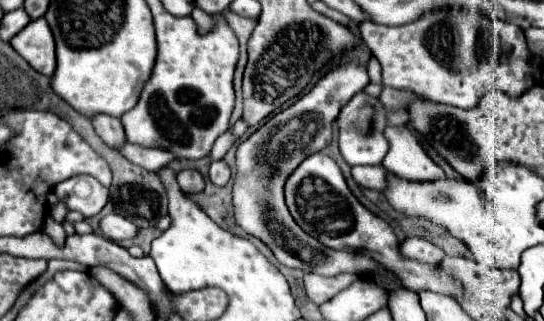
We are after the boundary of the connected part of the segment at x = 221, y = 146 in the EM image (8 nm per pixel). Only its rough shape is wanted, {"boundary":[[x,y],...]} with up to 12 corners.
{"boundary":[[222,134],[212,150],[212,160],[224,158],[238,136]]}

